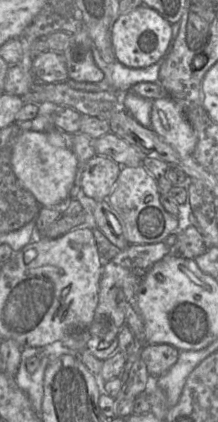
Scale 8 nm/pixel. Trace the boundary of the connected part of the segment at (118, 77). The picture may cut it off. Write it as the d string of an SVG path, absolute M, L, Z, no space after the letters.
M173 23L171 25L172 29L172 36L170 38L168 47L164 53L164 55L161 57L159 61L154 63L153 65L146 67L146 68L129 68L124 65L122 65L120 62L115 61L113 63L106 63L98 53L97 49L95 48L94 44L92 45L92 53L93 53L93 58L95 61L95 64L99 67L99 69L103 72L104 74L104 81L105 83L109 86L111 90L106 90L106 91L116 91L116 92L126 92L127 90L130 90L131 86L140 83L140 82L151 82L151 83L156 83L158 82L158 72L159 69L165 60L165 58L170 54L175 39L177 37L177 34L179 32L179 23Z

